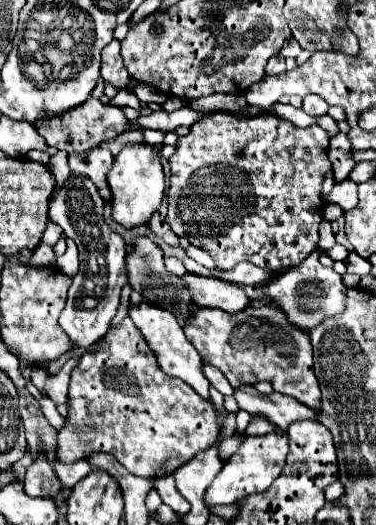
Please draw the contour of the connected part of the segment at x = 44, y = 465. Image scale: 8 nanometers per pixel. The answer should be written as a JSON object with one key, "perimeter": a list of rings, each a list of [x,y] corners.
{"perimeter":[[[38,452],[32,466],[26,470],[24,478],[24,490],[30,496],[42,496],[42,498],[58,498],[62,484],[58,476],[54,474],[52,466],[48,464],[48,456],[44,452]]]}

